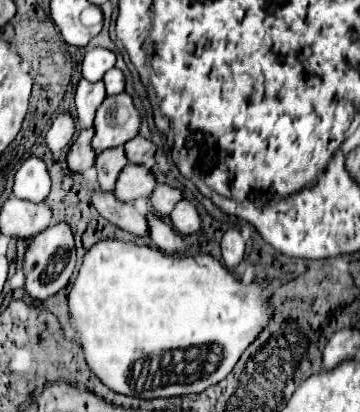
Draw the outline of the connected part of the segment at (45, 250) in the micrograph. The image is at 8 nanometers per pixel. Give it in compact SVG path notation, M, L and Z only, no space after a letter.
M51 224L47 230L39 232L31 238L25 258L23 258L23 272L25 272L25 292L39 302L45 302L49 296L57 294L71 278L75 268L75 242L71 228L61 224Z

